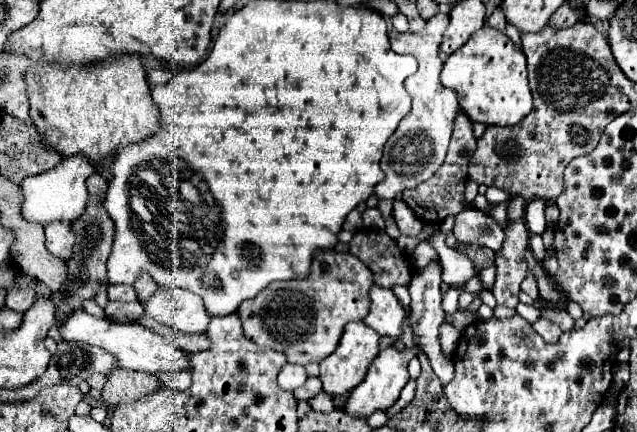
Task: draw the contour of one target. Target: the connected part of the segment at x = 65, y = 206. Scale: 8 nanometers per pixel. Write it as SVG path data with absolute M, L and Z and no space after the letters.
M71 156L61 160L55 168L35 174L35 176L27 176L23 178L23 182L19 184L21 192L23 192L23 204L21 204L21 214L25 220L29 222L37 222L37 224L49 224L55 220L61 222L73 222L77 220L85 208L87 208L87 186L85 180L95 172L93 164L85 158L85 156Z

